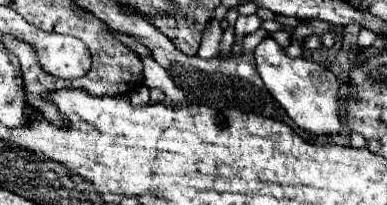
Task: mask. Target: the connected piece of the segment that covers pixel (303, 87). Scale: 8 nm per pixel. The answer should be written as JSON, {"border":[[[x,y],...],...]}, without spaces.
{"border":[[[266,37],[262,43],[258,43],[258,47],[254,49],[254,61],[266,89],[286,109],[286,113],[298,127],[314,135],[342,131],[338,111],[338,81],[330,69],[324,69],[322,65],[304,57],[294,59],[286,55],[286,51],[272,37]]]}

